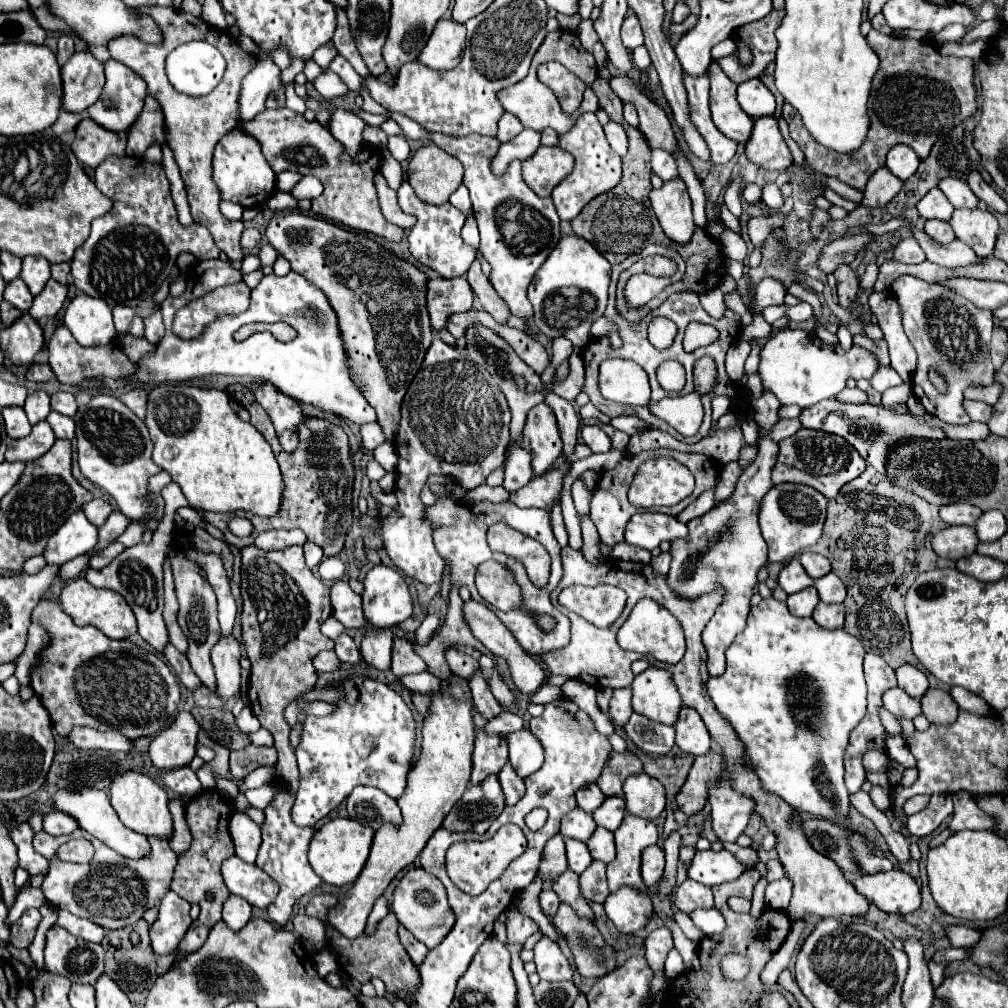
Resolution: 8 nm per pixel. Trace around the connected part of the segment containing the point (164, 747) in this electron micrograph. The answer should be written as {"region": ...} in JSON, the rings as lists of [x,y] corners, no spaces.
{"region":[[[179,712],[175,722],[157,734],[151,742],[149,756],[159,770],[187,766],[195,756],[199,724],[191,712]]]}

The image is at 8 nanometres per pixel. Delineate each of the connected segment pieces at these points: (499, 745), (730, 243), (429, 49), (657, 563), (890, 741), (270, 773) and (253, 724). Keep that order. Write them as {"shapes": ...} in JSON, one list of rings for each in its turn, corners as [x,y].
{"shapes":[[[[473,706],[473,724],[475,724],[475,748],[473,748],[471,784],[479,784],[489,774],[501,772],[501,768],[509,760],[509,752],[507,752],[507,738],[485,732],[487,720],[477,712],[475,706]]],[[[723,224],[723,232],[721,232],[721,236],[717,240],[721,240],[721,250],[725,252],[725,256],[729,256],[731,260],[743,262],[743,274],[747,276],[747,272],[749,272],[749,266],[747,266],[747,244],[741,238],[741,234],[729,230]]],[[[443,18],[435,24],[435,30],[421,50],[421,56],[417,56],[417,62],[433,70],[453,70],[453,66],[461,62],[463,50],[465,26]]],[[[663,552],[659,558],[651,560],[653,570],[659,572],[659,574],[667,574],[669,572],[669,564],[671,564],[671,552]]],[[[887,736],[887,754],[903,766],[915,766],[915,758],[901,736]]],[[[259,766],[245,778],[245,786],[239,788],[239,792],[245,792],[249,788],[259,788],[259,786],[271,782],[273,778],[275,778],[275,768],[273,766]]],[[[250,706],[242,710],[236,721],[239,729],[243,733],[253,733],[261,727],[259,720],[253,714]]]]}

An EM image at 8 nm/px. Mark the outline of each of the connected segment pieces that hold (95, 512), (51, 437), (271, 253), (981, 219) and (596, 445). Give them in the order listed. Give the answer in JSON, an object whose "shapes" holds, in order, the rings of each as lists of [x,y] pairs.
{"shapes":[[[[95,498],[95,500],[91,500],[89,504],[85,504],[85,506],[83,506],[83,510],[85,510],[87,518],[89,518],[93,524],[103,526],[103,524],[105,524],[105,520],[109,518],[109,514],[113,512],[113,506],[111,506],[109,502],[101,500],[101,498]]],[[[43,420],[33,426],[29,436],[9,442],[9,448],[5,452],[5,460],[31,462],[31,460],[37,460],[39,456],[43,456],[53,444],[55,444],[55,434],[53,434],[51,426]]],[[[265,244],[265,246],[259,248],[257,258],[261,260],[263,266],[273,266],[273,262],[275,262],[275,258],[277,258],[277,252],[275,252],[275,248],[273,248],[271,244]]],[[[985,208],[955,210],[949,224],[955,236],[967,246],[971,246],[977,252],[977,256],[983,256],[983,258],[993,256],[999,224],[997,224],[997,218],[989,210]]],[[[585,426],[581,430],[581,438],[593,452],[609,452],[611,450],[611,440],[599,426]]]]}

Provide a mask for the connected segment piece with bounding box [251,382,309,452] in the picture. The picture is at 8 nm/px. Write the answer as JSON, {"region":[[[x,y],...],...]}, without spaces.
{"region":[[[269,382],[253,384],[251,392],[253,392],[255,400],[263,406],[263,410],[269,414],[269,418],[273,420],[275,432],[277,432],[277,438],[279,438],[283,450],[293,452],[299,444],[297,426],[303,424],[309,414],[301,408],[301,404],[297,400],[285,396]]]}

